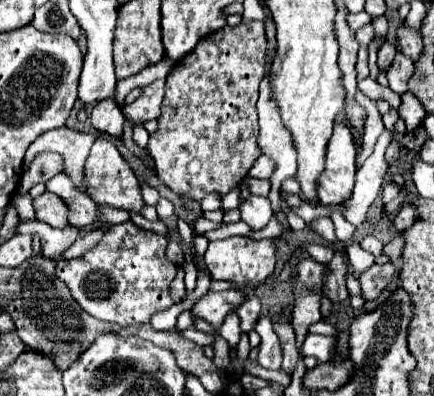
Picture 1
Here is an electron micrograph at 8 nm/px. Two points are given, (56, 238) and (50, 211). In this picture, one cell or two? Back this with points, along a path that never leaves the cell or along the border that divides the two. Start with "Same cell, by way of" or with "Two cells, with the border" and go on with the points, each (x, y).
Two cells, with the border (36, 218), (40, 222), (46, 223), (48, 226), (54, 228), (66, 229), (70, 226)

